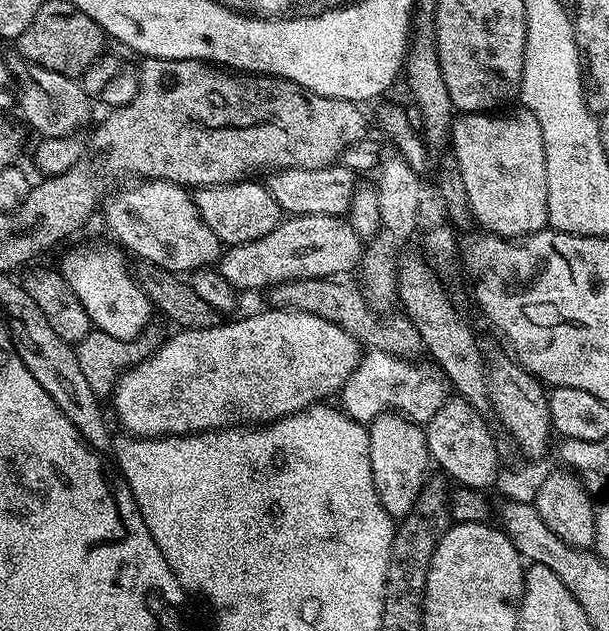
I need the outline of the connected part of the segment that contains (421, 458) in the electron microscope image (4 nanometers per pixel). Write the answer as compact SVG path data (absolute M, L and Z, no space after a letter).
M384 413L370 423L367 436L369 437L369 461L373 469L373 485L377 489L377 497L381 501L385 513L389 513L392 519L396 521L404 519L413 509L417 497L423 492L423 484L429 478L427 463L429 467L432 458L427 448L426 430L420 424L407 418L406 415Z

